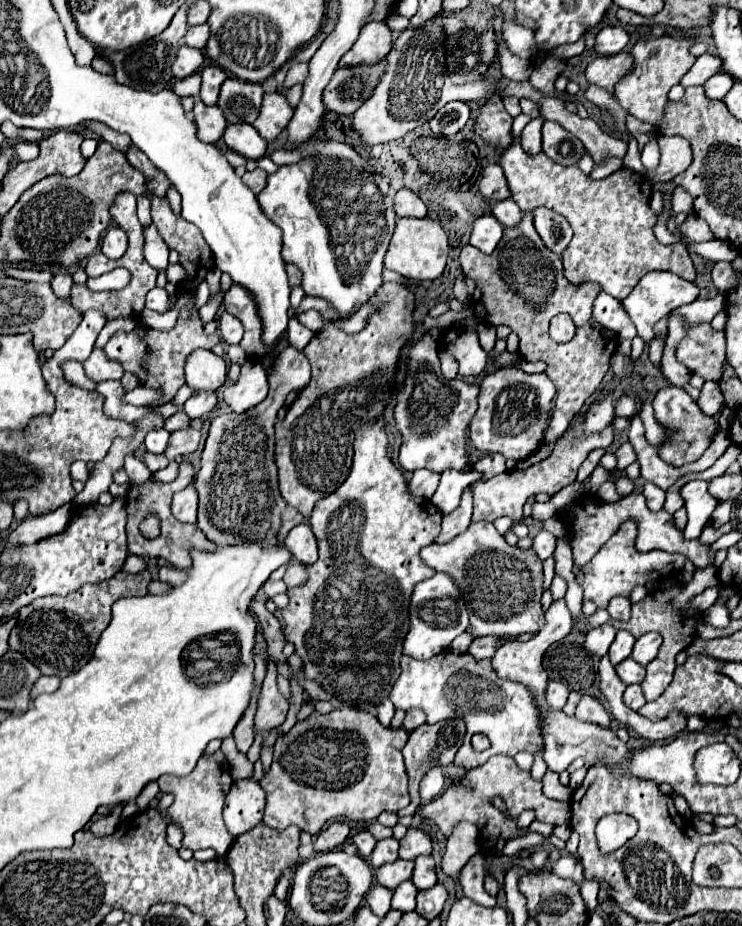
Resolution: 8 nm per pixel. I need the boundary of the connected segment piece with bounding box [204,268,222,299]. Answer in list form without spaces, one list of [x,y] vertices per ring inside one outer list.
[[[213,268],[210,272],[207,273],[204,281],[208,283],[210,287],[210,299],[215,295],[217,292],[219,285],[220,285],[220,280],[221,280],[221,275],[222,272],[219,271],[217,268]]]

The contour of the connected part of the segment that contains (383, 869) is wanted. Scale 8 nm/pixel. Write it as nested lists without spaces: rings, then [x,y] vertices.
[[[393,861],[393,863],[385,863],[375,871],[375,879],[379,885],[387,887],[387,889],[395,889],[399,883],[411,879],[413,873],[413,861]]]

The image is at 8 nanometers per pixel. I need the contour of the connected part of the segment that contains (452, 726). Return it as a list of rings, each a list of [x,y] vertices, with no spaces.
[[[443,719],[435,725],[421,725],[415,731],[409,733],[409,741],[403,749],[403,757],[405,757],[405,765],[407,765],[407,773],[409,773],[409,795],[411,795],[411,803],[399,811],[399,817],[403,815],[413,815],[417,811],[417,807],[421,805],[419,801],[419,783],[423,779],[423,775],[433,767],[433,765],[447,765],[455,759],[457,749],[463,743],[465,737],[465,723],[457,721],[457,719]]]

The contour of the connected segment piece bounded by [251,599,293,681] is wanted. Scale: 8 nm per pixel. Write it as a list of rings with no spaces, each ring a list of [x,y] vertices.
[[[253,601],[251,603],[251,609],[255,611],[259,623],[261,623],[261,629],[263,629],[263,635],[265,635],[265,641],[267,641],[267,647],[269,647],[269,657],[275,661],[277,669],[279,669],[279,675],[283,675],[285,679],[293,679],[293,671],[291,667],[287,665],[287,659],[283,655],[283,647],[285,647],[285,637],[283,637],[283,629],[281,629],[281,623],[277,621],[277,617],[273,613],[269,613],[265,609],[265,603],[261,601]]]

